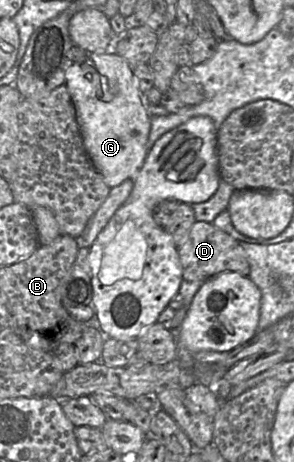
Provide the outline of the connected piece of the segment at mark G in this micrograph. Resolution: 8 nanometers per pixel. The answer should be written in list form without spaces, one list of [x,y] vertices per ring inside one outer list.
[[[114,47],[106,50],[105,53],[91,52],[81,60],[72,63],[66,70],[65,85],[75,107],[86,153],[105,184],[112,188],[128,178],[134,182],[148,154],[151,115],[143,106],[133,68],[124,58],[114,53]]]

